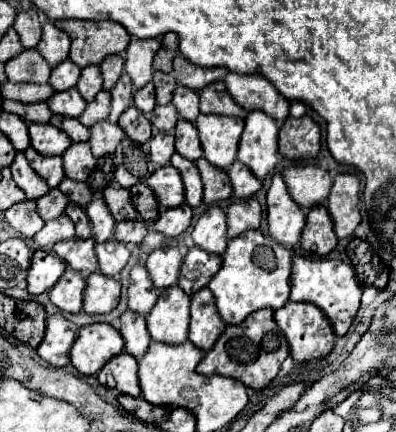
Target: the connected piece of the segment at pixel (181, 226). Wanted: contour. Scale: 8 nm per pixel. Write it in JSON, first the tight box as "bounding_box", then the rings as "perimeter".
{"bounding_box":[154,204,192,236],"perimeter":[[[180,204],[176,208],[166,208],[154,220],[154,230],[164,236],[178,236],[182,234],[192,220],[192,208],[188,204]]]}

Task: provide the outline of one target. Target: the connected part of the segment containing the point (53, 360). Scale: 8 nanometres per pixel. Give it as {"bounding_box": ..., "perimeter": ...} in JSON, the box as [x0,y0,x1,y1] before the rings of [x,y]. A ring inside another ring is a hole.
{"bounding_box":[38,314,78,368],"perimeter":[[[52,314],[46,320],[46,334],[38,346],[38,356],[50,366],[62,368],[70,362],[70,348],[76,340],[78,326],[62,314]]]}

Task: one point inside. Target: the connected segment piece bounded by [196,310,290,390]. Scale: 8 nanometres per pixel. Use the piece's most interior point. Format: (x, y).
(252, 352)

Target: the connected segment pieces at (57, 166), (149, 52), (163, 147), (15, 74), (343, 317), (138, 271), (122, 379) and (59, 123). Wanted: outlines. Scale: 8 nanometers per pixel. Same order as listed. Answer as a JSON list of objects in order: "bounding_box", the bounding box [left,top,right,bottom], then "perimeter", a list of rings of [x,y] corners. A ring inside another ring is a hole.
[{"bounding_box":[24,148,64,188],"perimeter":[[[28,148],[24,150],[24,156],[26,160],[30,162],[32,170],[46,180],[46,184],[50,188],[56,188],[62,178],[64,178],[64,166],[62,166],[62,158],[60,156],[42,156],[42,154],[36,154],[34,148]]]},{"bounding_box":[124,38,162,88],"perimeter":[[[132,38],[132,42],[128,44],[124,70],[128,72],[136,88],[144,88],[152,80],[154,74],[152,60],[160,50],[160,46],[162,46],[160,40],[138,40],[138,38]]]},{"bounding_box":[146,132,176,166],"perimeter":[[[156,132],[148,140],[146,146],[150,150],[152,162],[156,162],[158,166],[166,166],[170,162],[170,156],[176,152],[174,150],[174,136],[172,134],[160,134],[160,132]]]},{"bounding_box":[6,50,50,84],"perimeter":[[[24,50],[10,62],[6,62],[8,82],[34,82],[46,84],[50,78],[50,66],[42,60],[38,50]]]},{"bounding_box":[290,256,362,336],"perimeter":[[[294,256],[294,270],[290,276],[290,300],[292,302],[312,302],[332,320],[334,332],[338,336],[344,336],[360,308],[360,296],[362,296],[362,284],[356,278],[354,266],[346,264],[342,260],[330,260],[330,258],[306,258],[306,256]]]},{"bounding_box":[128,266,158,316],"perimeter":[[[134,266],[130,272],[130,286],[128,286],[128,308],[146,316],[158,300],[158,292],[152,286],[150,274],[144,266]]]},{"bounding_box":[98,352,140,396],"perimeter":[[[120,352],[114,356],[100,372],[98,372],[100,384],[110,384],[120,394],[128,396],[140,396],[140,384],[138,384],[138,362],[134,356]],[[112,380],[112,382],[110,382]]]},{"bounding_box":[50,116,90,142],"perimeter":[[[52,116],[50,120],[52,126],[64,130],[72,142],[88,142],[90,138],[90,130],[86,126],[82,126],[76,118],[62,118],[62,116]]]}]

